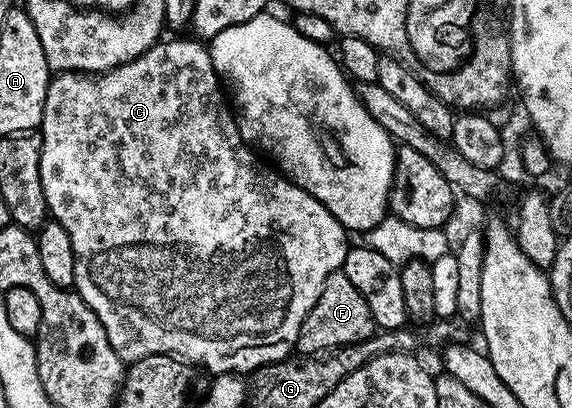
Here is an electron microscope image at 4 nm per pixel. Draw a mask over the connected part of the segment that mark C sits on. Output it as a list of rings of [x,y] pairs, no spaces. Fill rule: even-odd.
[[[189,38],[172,39],[169,43],[156,42],[138,58],[97,74],[95,77],[85,73],[56,73],[49,78],[44,112],[38,128],[38,138],[40,140],[42,189],[48,202],[51,218],[63,225],[66,233],[74,233],[76,239],[94,239],[92,243],[96,243],[96,245],[98,245],[98,239],[102,239],[102,245],[137,239],[156,240],[156,242],[184,240],[186,243],[212,245],[223,242],[223,227],[232,227],[232,231],[236,231],[236,223],[240,223],[240,211],[264,211],[264,215],[288,215],[288,223],[284,223],[281,227],[292,227],[292,239],[296,239],[296,243],[292,243],[292,239],[288,239],[288,263],[292,263],[292,275],[296,275],[296,287],[300,287],[300,295],[296,295],[296,303],[292,303],[292,311],[300,311],[300,315],[307,315],[304,307],[308,307],[308,303],[318,301],[326,277],[341,270],[344,266],[344,258],[348,252],[346,242],[344,243],[344,238],[346,238],[344,227],[337,223],[334,216],[325,209],[323,203],[317,203],[315,197],[303,189],[298,189],[296,184],[285,178],[283,174],[272,179],[272,191],[268,191],[268,195],[272,195],[272,203],[268,203],[268,195],[264,195],[264,175],[260,175],[265,164],[261,160],[256,160],[255,153],[244,144],[245,136],[242,134],[237,120],[236,123],[232,120],[232,115],[228,112],[227,105],[224,104],[224,95],[220,92],[222,79],[216,66],[212,63],[207,46],[195,38]]]

